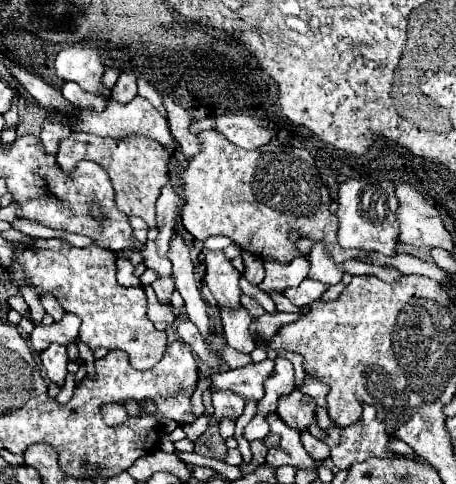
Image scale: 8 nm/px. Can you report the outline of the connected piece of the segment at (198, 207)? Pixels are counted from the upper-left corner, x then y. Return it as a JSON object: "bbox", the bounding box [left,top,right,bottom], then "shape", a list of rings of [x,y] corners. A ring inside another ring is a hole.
{"bbox":[181,130,371,264],"shape":[[[215,130],[201,132],[199,144],[203,150],[189,160],[181,186],[185,198],[181,220],[187,232],[197,240],[223,234],[255,256],[289,262],[299,254],[295,244],[287,238],[287,232],[295,228],[299,236],[309,236],[313,242],[323,240],[337,264],[349,258],[363,260],[371,254],[355,248],[339,248],[337,216],[329,212],[329,190],[307,150],[267,144],[249,152],[237,148]]]}

